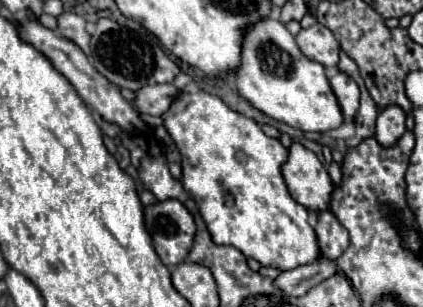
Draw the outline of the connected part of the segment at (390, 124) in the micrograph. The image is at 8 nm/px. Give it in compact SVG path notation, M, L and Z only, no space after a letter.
M387 106L379 112L375 140L381 146L395 146L395 142L405 134L405 112L399 106Z

